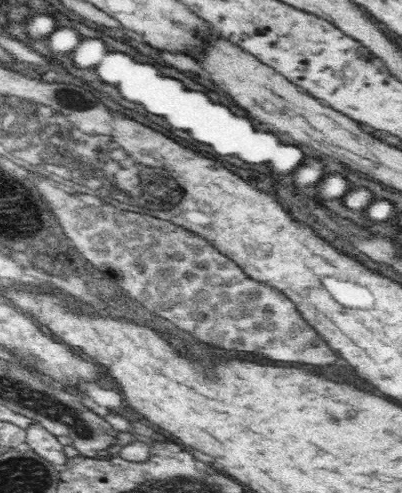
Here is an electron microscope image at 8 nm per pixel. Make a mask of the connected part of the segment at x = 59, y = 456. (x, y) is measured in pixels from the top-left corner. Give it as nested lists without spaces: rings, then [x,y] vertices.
[[[34,420],[26,429],[26,442],[37,455],[57,467],[62,466],[68,460],[63,452],[64,446],[57,440],[57,436]]]

